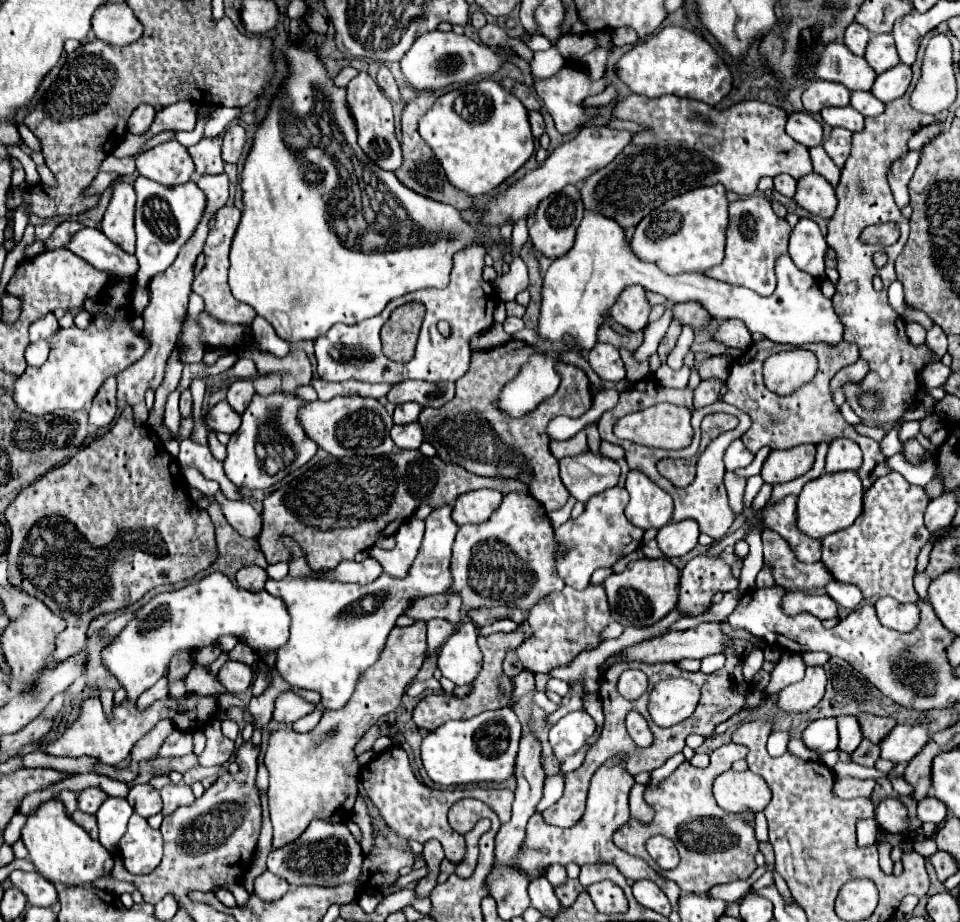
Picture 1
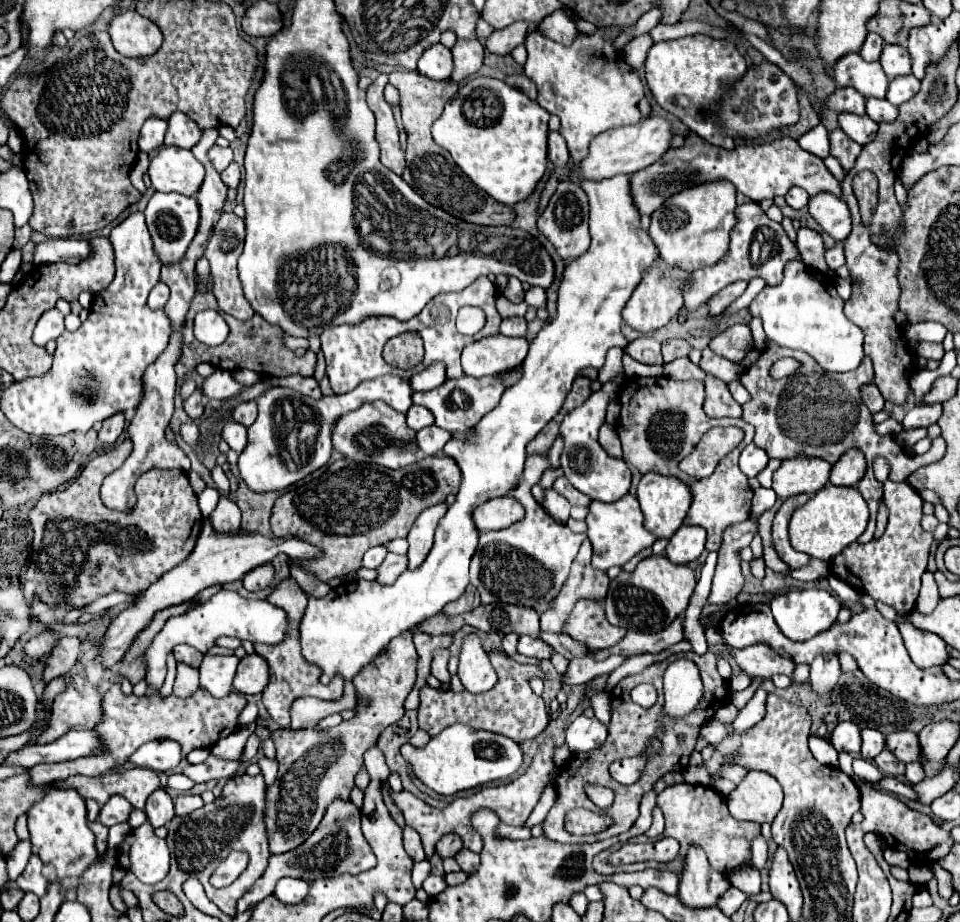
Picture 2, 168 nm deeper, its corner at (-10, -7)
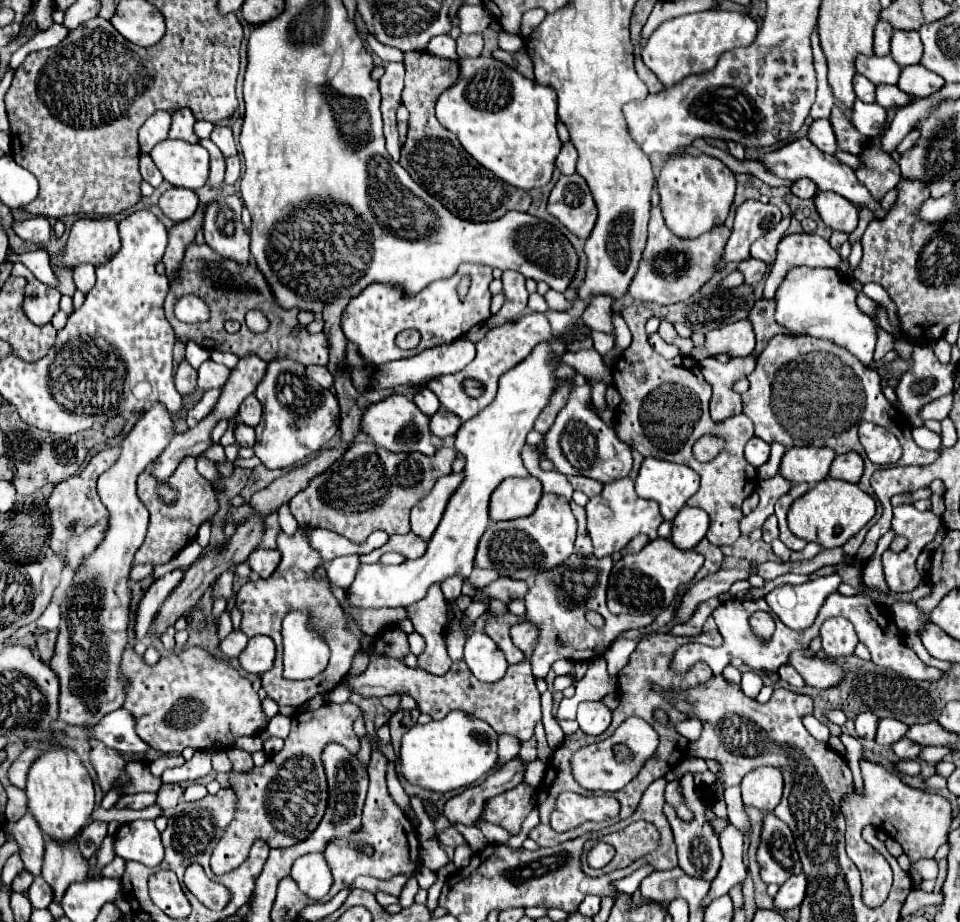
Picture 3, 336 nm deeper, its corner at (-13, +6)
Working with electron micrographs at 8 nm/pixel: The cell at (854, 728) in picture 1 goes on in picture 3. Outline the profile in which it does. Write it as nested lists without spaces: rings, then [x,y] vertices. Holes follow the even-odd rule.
[[[883,718],[879,722],[879,730],[877,730],[877,744],[883,746],[891,746],[897,740],[901,740],[905,736],[905,732],[909,730],[909,726],[905,726],[903,722],[897,722],[895,718]]]

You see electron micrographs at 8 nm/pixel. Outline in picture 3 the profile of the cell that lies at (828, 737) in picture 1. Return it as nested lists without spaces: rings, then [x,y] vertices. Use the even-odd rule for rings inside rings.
[[[863,712],[855,718],[855,730],[861,738],[873,740],[877,734],[877,722],[879,722],[879,718],[873,712]]]

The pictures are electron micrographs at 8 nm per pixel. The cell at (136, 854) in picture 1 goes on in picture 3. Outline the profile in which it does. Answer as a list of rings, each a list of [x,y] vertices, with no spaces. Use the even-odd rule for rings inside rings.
[[[135,820],[121,824],[113,838],[113,852],[123,860],[135,860],[157,868],[163,860],[163,844],[155,822]]]

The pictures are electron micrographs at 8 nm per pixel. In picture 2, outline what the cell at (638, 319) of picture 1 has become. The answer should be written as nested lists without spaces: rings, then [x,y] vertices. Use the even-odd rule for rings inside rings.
[[[658,261],[656,267],[652,271],[648,271],[644,277],[642,277],[642,283],[634,289],[632,297],[628,299],[624,311],[622,311],[622,317],[624,321],[634,329],[634,331],[640,331],[640,333],[652,333],[660,327],[664,327],[672,317],[676,317],[682,309],[682,295],[678,291],[678,285],[688,279],[686,271],[678,271],[676,267],[666,267],[666,263]]]

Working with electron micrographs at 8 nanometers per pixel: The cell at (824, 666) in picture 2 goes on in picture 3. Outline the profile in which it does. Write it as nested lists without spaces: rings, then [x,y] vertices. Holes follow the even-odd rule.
[[[829,618],[821,626],[823,652],[827,656],[849,656],[853,654],[859,638],[855,634],[853,624],[847,618]]]

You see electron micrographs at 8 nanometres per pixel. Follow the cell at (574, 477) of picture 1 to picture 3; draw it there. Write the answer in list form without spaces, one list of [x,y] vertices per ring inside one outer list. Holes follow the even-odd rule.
[[[589,384],[571,390],[569,402],[559,410],[553,426],[543,436],[543,456],[551,460],[561,474],[581,474],[607,484],[625,478],[631,472],[631,448],[621,442],[615,430],[609,428],[591,408],[587,408],[589,394]]]

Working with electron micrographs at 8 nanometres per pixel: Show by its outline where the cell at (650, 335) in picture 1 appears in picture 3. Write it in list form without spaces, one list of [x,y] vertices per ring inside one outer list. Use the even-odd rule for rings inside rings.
[[[747,200],[737,208],[731,238],[725,246],[721,266],[727,262],[743,262],[749,258],[749,246],[761,238],[767,230],[781,222],[781,212],[773,204],[761,204],[759,200]]]

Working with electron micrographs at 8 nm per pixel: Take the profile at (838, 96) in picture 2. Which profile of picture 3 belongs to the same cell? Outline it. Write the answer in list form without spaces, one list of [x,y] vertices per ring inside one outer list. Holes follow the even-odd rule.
[[[857,74],[853,78],[853,86],[855,86],[855,94],[861,102],[875,102],[875,84],[869,82],[865,76]]]

